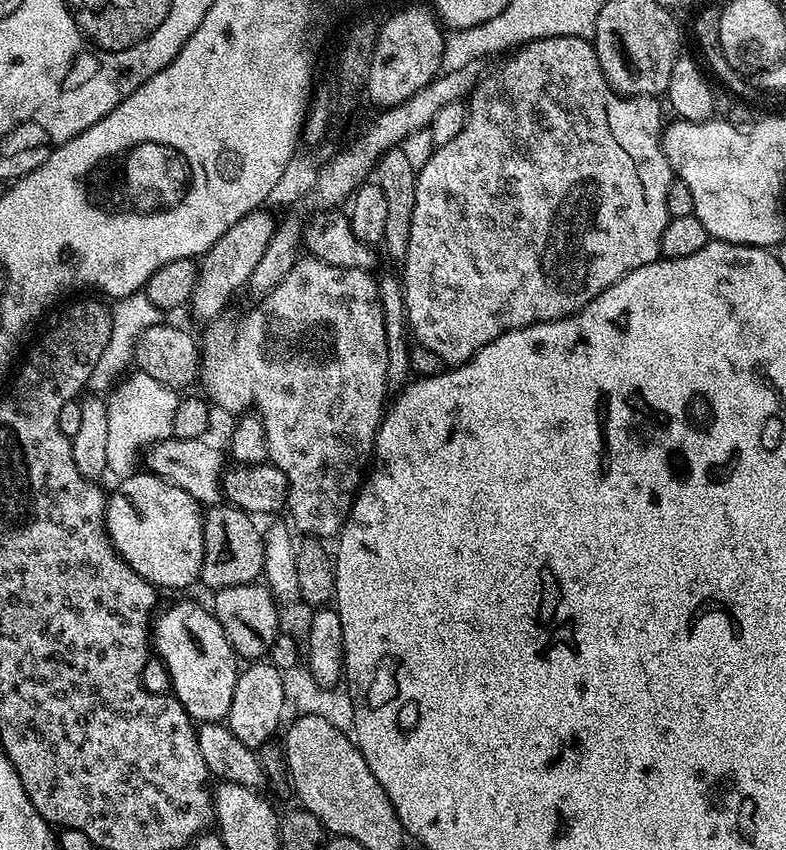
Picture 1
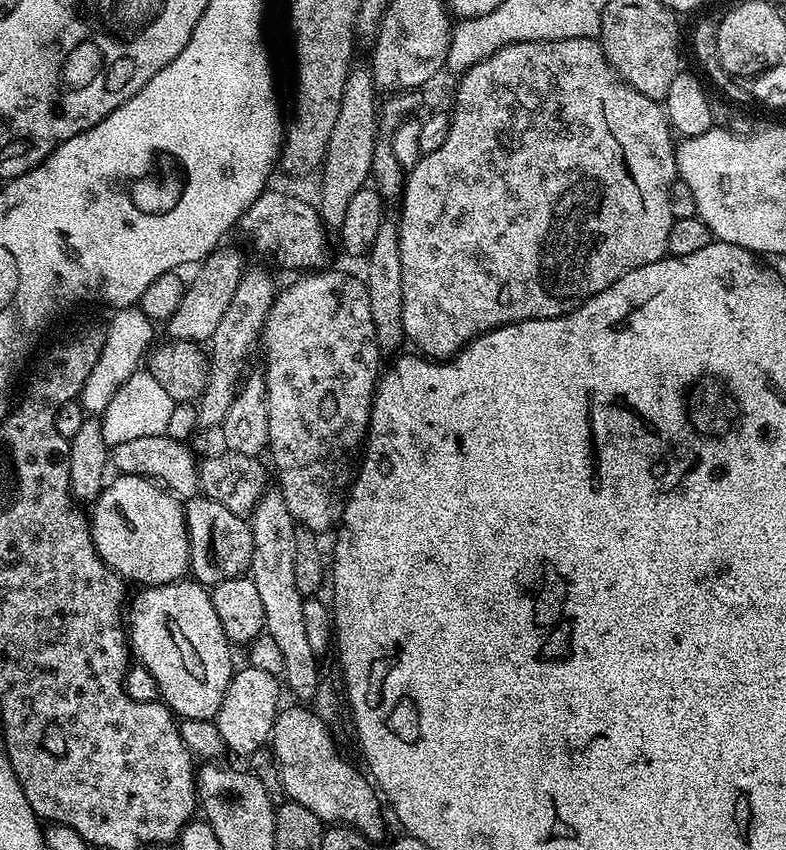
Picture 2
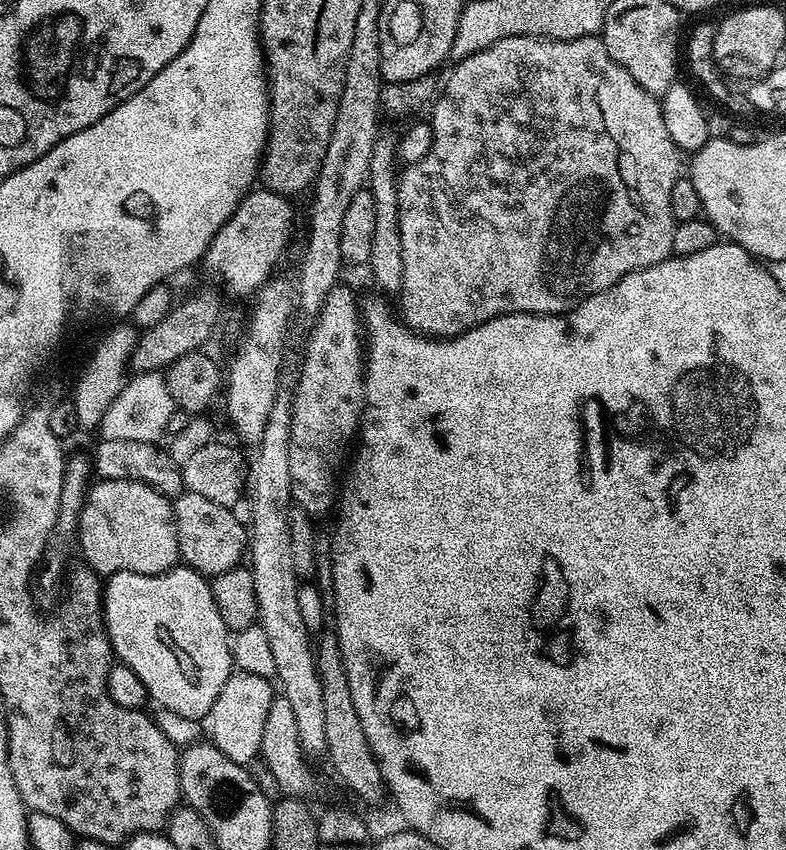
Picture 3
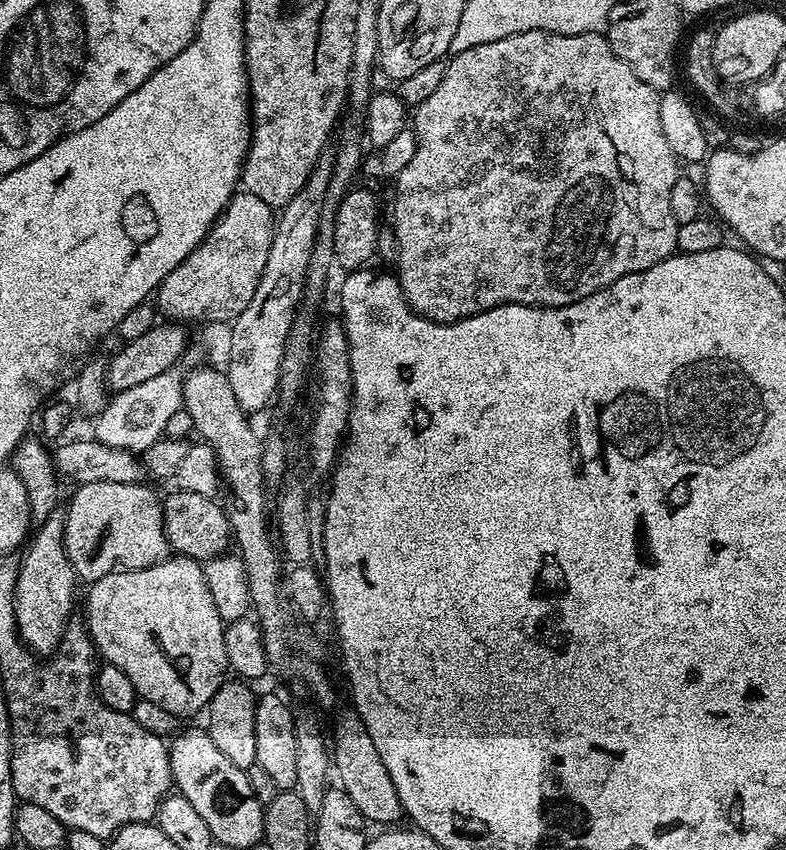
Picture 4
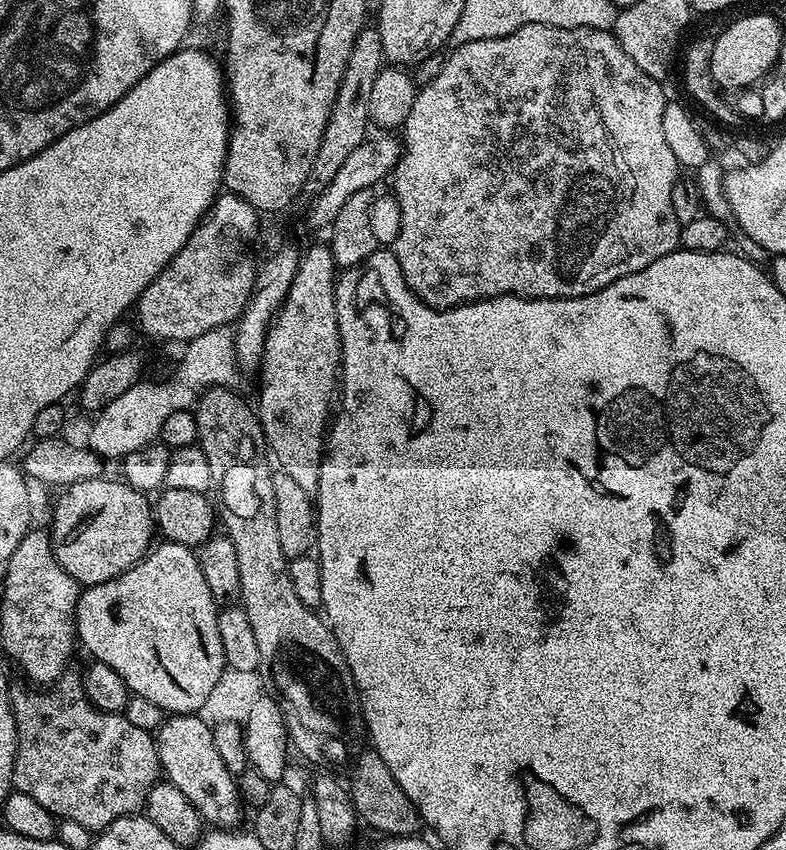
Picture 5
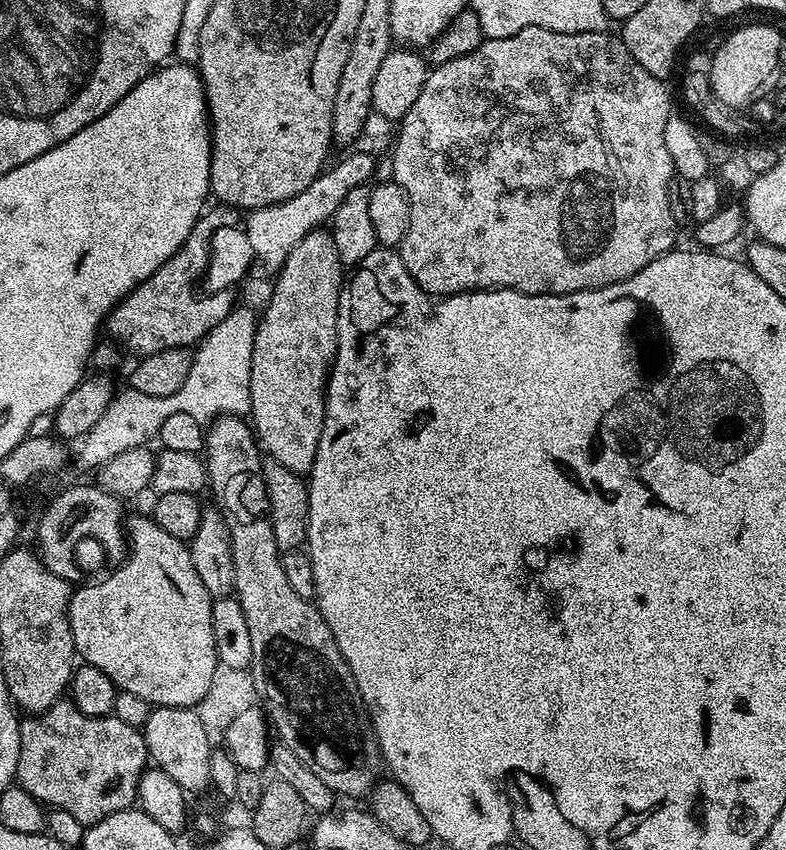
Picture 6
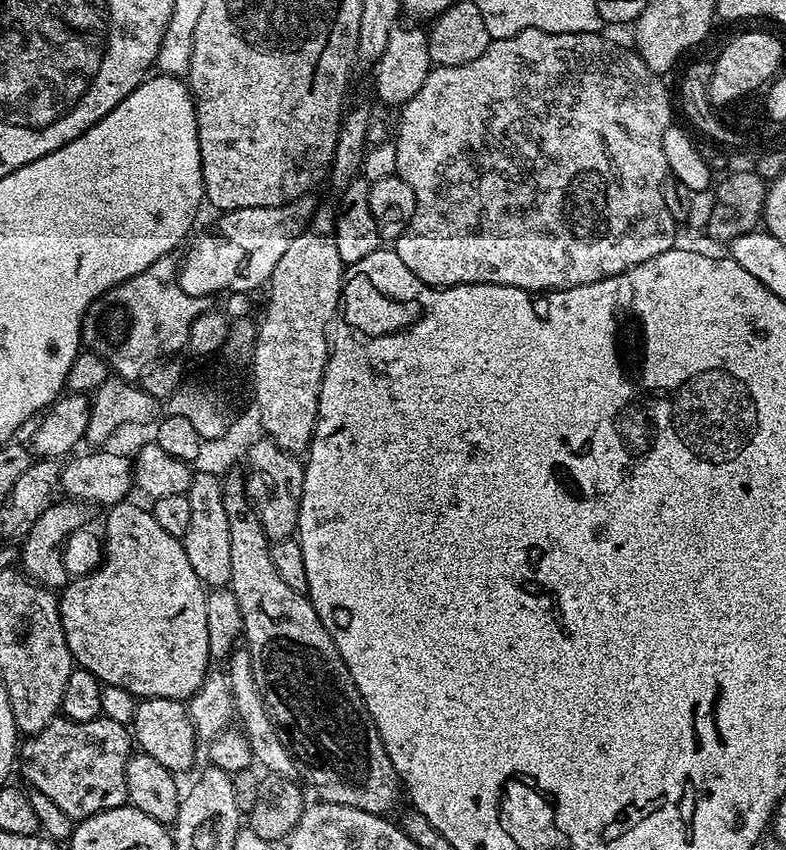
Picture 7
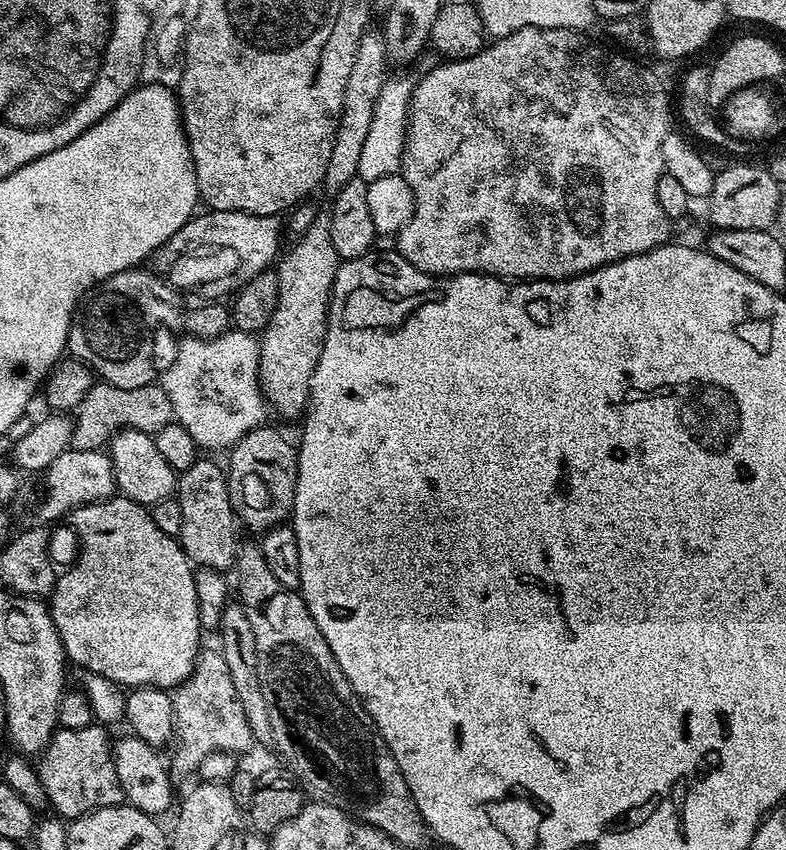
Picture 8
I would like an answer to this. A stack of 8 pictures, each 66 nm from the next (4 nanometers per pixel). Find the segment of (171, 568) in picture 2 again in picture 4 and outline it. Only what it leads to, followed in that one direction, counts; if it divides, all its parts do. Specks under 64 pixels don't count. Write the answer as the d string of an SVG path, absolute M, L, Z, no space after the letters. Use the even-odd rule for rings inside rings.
M90 482L75 489L72 501L66 504L64 548L81 581L91 582L121 570L149 568L169 555L170 549L162 518L162 500L148 487L147 483Z

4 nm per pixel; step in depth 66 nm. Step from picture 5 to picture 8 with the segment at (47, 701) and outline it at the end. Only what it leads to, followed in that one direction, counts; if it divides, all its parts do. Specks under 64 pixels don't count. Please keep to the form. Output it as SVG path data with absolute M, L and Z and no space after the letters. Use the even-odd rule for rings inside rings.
M95 722L81 728L57 727L48 745L39 754L36 773L42 782L42 790L46 790L46 798L51 811L57 817L71 822L99 808L109 808L115 804L125 803L122 782L118 782L118 770L114 766L114 758L112 757L114 740L113 737L108 737L108 732L107 727Z

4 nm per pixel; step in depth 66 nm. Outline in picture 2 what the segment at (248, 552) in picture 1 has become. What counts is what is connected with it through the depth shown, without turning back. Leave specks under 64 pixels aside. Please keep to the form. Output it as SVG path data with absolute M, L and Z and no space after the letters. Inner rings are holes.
M197 494L184 504L184 516L188 519L188 562L197 584L211 586L226 582L226 578L238 578L251 569L254 554L252 526L241 513L226 510L222 502L214 502L208 496Z

